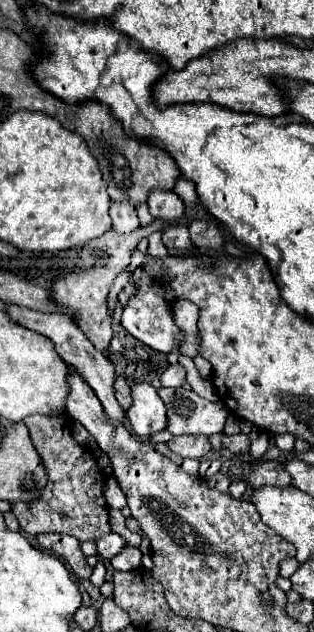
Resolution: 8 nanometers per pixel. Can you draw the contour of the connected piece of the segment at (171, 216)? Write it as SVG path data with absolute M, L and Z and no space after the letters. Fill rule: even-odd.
M155 190L149 196L147 206L149 206L149 212L155 218L161 218L165 224L171 224L171 222L179 220L183 216L183 212L185 212L185 204L181 202L181 198L175 192Z

